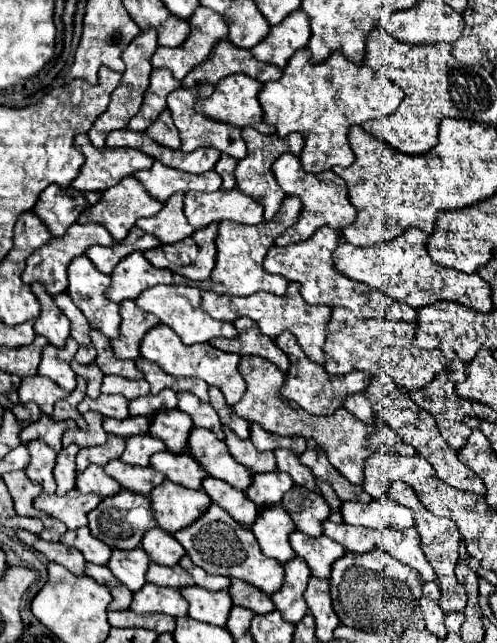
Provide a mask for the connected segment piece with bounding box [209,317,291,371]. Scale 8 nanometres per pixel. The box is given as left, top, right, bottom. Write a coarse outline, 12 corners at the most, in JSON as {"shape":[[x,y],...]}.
{"shape":[[239,317],[235,339],[209,343],[241,357],[257,355],[289,369],[289,357],[251,319]]}

